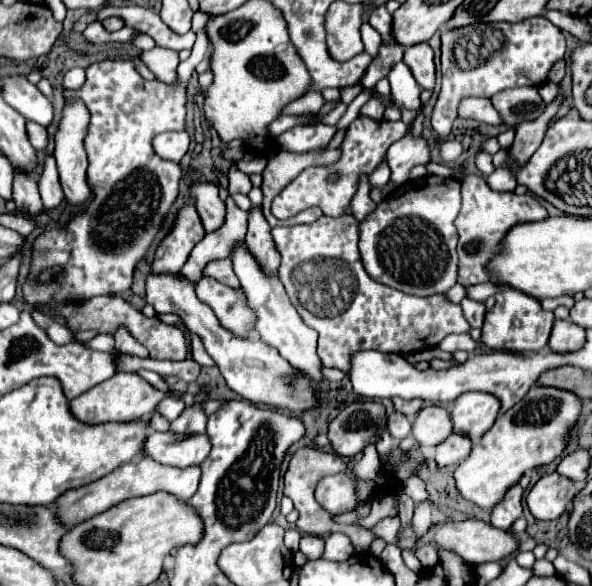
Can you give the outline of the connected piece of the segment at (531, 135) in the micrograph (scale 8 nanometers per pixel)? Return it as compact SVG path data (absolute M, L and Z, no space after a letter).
M559 89L557 99L547 105L547 109L543 111L541 117L537 117L535 121L523 121L523 123L519 123L519 125L515 127L515 141L513 141L513 145L511 145L511 155L513 155L519 163L525 163L525 161L537 151L537 147L541 145L541 141L543 141L543 137L545 137L547 125L549 125L551 119L557 115L561 103L563 103L563 91Z

